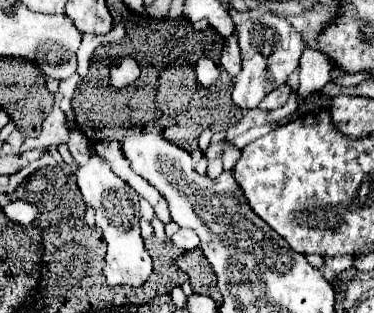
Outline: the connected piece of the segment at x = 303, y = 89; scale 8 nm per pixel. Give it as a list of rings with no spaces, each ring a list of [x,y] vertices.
[[[306,48],[300,58],[300,88],[298,96],[308,98],[314,92],[320,92],[330,82],[330,60],[312,48]]]

